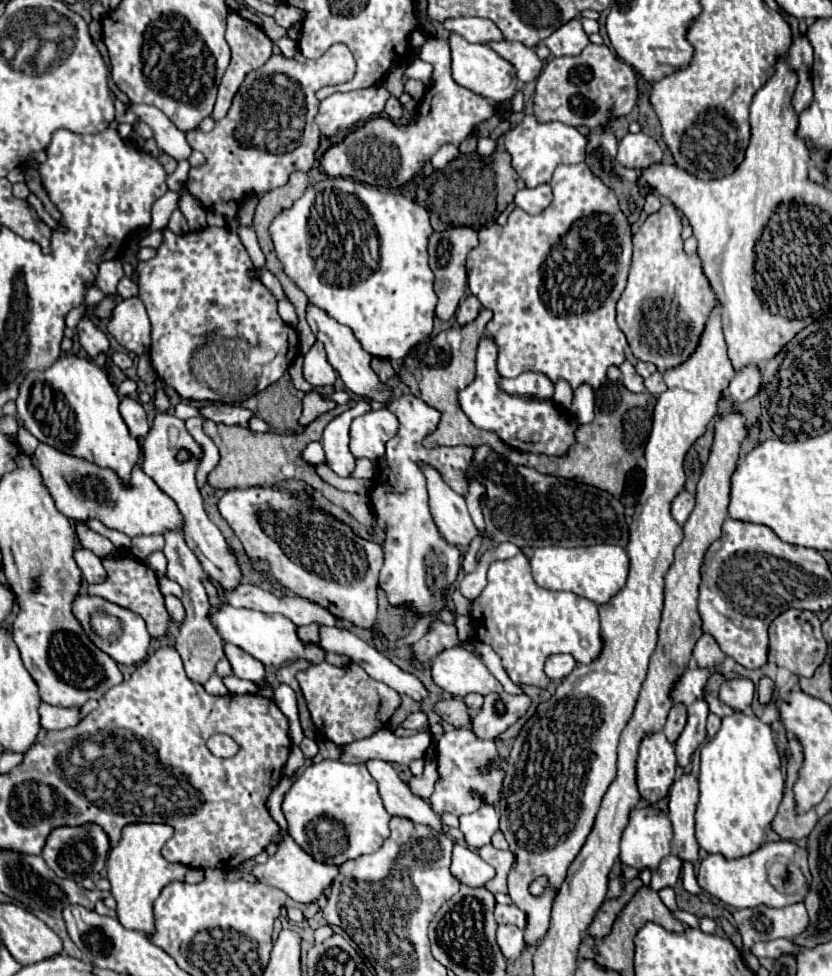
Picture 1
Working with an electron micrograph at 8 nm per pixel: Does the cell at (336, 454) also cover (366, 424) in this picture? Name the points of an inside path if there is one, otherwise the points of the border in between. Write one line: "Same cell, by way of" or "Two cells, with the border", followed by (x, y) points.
Two cells, with the border (356, 460), (356, 457), (349, 449), (350, 426), (355, 417), (360, 417), (372, 410)

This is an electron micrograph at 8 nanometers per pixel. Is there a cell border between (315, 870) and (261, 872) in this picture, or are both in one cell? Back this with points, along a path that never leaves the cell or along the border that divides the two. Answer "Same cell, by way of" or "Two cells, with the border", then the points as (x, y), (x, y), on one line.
Same cell, by way of (290, 872)

